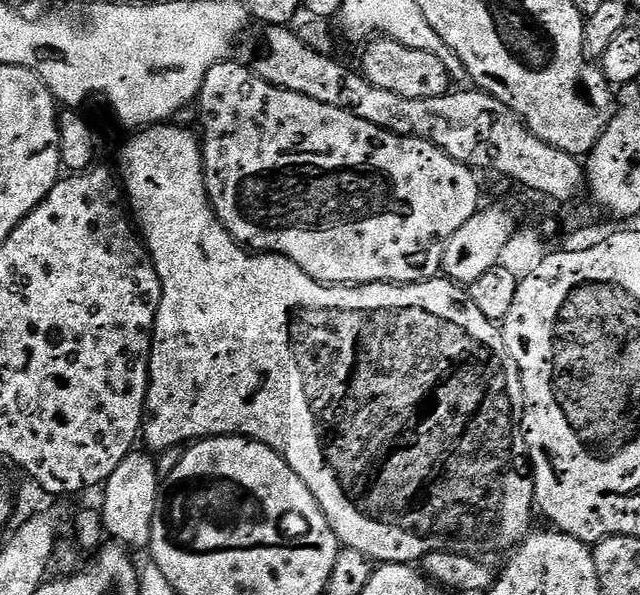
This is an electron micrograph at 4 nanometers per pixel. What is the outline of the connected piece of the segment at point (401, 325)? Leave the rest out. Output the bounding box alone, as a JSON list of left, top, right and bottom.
[119,124,536,564]

